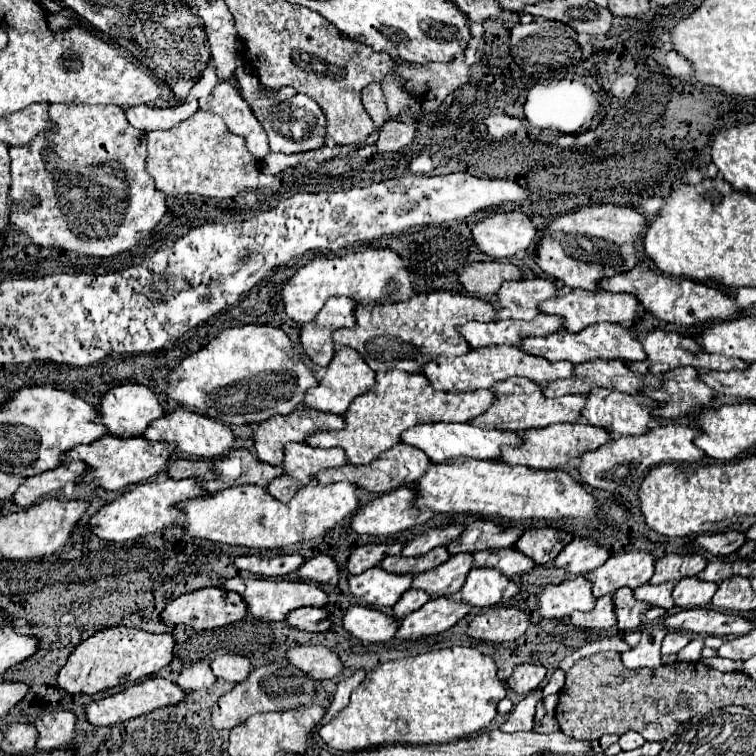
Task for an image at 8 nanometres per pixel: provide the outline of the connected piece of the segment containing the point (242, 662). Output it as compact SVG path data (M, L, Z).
M232 653L216 657L214 661L210 661L210 667L218 679L232 681L232 683L242 683L244 679L248 679L252 671L252 665L246 657L232 655Z

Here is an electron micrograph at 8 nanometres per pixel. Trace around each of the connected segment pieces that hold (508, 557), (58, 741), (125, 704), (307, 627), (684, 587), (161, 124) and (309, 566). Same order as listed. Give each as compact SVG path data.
M500 549L500 551L480 551L474 553L474 567L494 567L502 571L506 577L516 577L534 567L534 561L522 555L516 549Z
M54 711L36 719L36 729L40 733L38 751L58 751L66 749L76 735L76 715L70 711Z
M150 677L142 683L136 683L116 695L110 695L106 699L100 699L100 701L92 701L88 707L86 707L86 715L88 715L88 721L92 725L116 725L116 723L122 723L122 721L128 721L128 719L134 719L138 715L146 715L146 713L152 713L154 709L162 709L162 707L168 707L168 705L176 705L180 701L186 699L186 691L182 691L174 681L170 679L162 679L162 677Z
M300 607L288 613L288 617L284 619L284 625L294 627L294 629L302 629L308 633L316 633L316 631L326 631L330 627L328 619L326 619L326 609L320 607Z
M688 577L688 579L680 579L676 583L672 597L674 597L676 607L680 607L680 609L708 607L716 589L718 589L716 583L700 581L698 577Z
M184 101L182 105L168 108L153 108L148 105L138 105L126 111L129 123L146 133L154 130L170 129L172 125L192 117L198 111L198 101Z
M328 555L312 557L298 569L298 575L300 579L312 581L312 583L328 583L328 585L338 583L338 567Z

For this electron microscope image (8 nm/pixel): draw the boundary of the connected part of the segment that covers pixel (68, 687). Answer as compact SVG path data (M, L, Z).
M110 627L98 635L80 643L76 651L70 653L66 665L58 673L58 687L70 695L86 693L94 695L110 687L122 685L126 681L134 683L146 675L158 673L172 661L174 637L172 635L152 635L132 627Z

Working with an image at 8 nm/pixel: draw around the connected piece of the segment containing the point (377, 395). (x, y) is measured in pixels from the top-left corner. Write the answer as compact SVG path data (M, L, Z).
M392 369L386 373L376 373L376 385L366 395L360 395L346 411L346 427L342 431L322 431L308 439L306 443L312 447L342 447L348 455L348 461L354 465L368 465L378 459L384 451L398 445L402 441L402 433L422 423L438 423L438 421L472 421L492 403L496 401L496 393L492 389L472 391L472 393L446 393L436 391L426 375L408 375L404 371Z

